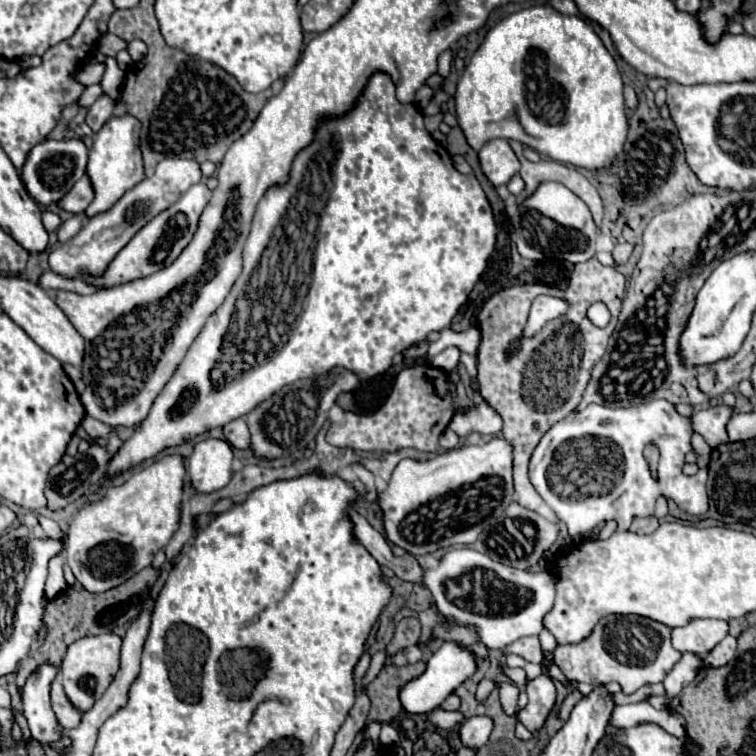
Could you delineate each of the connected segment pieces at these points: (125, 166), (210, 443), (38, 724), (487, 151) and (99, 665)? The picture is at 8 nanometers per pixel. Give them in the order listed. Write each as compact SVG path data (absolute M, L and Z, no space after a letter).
M112 116L108 122L94 134L94 142L88 154L88 168L86 168L92 186L94 186L94 200L86 208L86 218L94 214L106 212L126 190L134 188L144 178L142 168L142 154L140 154L140 122L130 116Z
M206 438L194 446L188 458L188 476L196 492L212 494L230 482L232 450L226 440Z
M50 662L36 668L26 678L26 684L22 688L22 704L32 738L50 744L58 752L62 746L66 746L66 738L62 738L62 728L50 710L50 682L54 680L56 672L56 666Z
M502 138L490 140L478 152L482 172L494 186L508 184L508 180L520 170L520 162L512 152L510 144Z
M112 632L100 636L86 636L68 646L68 652L64 654L60 664L60 678L64 692L76 710L90 710L90 706L94 706L94 702L106 692L120 666L120 646L122 638Z

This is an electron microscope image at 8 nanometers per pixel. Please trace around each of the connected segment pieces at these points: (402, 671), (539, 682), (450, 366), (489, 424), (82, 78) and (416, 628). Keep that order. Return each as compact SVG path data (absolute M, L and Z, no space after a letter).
M416 662L412 666L384 666L380 674L372 680L372 688L368 686L368 696L372 700L372 710L368 714L366 726L372 722L392 724L404 712L400 704L400 690L414 678L422 676L426 670L424 662Z
M538 676L536 680L526 684L526 694L528 704L518 710L516 720L524 724L530 732L536 732L538 728L542 728L548 712L556 702L556 688L548 676Z
M450 346L432 358L432 366L440 368L444 372L454 370L458 366L458 362L460 362L460 348L458 346Z
M480 402L478 406L470 408L464 414L456 412L448 428L456 432L458 438L466 438L472 432L480 432L484 436L496 436L502 430L502 418L492 406L488 406L486 402Z
M82 64L82 66L76 70L74 78L76 78L80 84L90 86L90 84L100 82L100 80L102 80L102 74L104 74L104 66L102 66L102 64Z
M402 618L396 624L396 632L394 632L392 642L388 644L388 654L396 654L402 648L416 646L420 636L422 636L422 628L420 628L418 618Z

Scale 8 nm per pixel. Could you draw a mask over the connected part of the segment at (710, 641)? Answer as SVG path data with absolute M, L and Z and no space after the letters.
M694 620L684 628L672 630L674 648L680 652L692 652L696 656L706 656L726 636L728 636L726 620Z

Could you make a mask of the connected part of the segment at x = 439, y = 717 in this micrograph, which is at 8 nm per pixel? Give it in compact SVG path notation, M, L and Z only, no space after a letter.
M442 708L432 710L428 716L430 716L430 722L440 730L452 730L454 726L458 726L464 720L462 712L448 712L448 710L442 710Z

